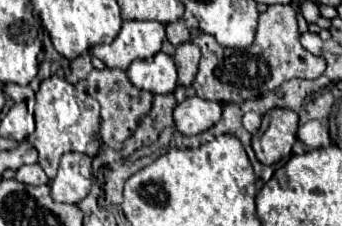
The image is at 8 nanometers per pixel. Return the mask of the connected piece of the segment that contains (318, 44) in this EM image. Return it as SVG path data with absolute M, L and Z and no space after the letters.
M304 33L302 37L300 37L300 43L302 43L302 47L304 49L308 49L310 53L314 53L314 55L322 55L322 39L318 37L318 35L314 35L314 33Z

